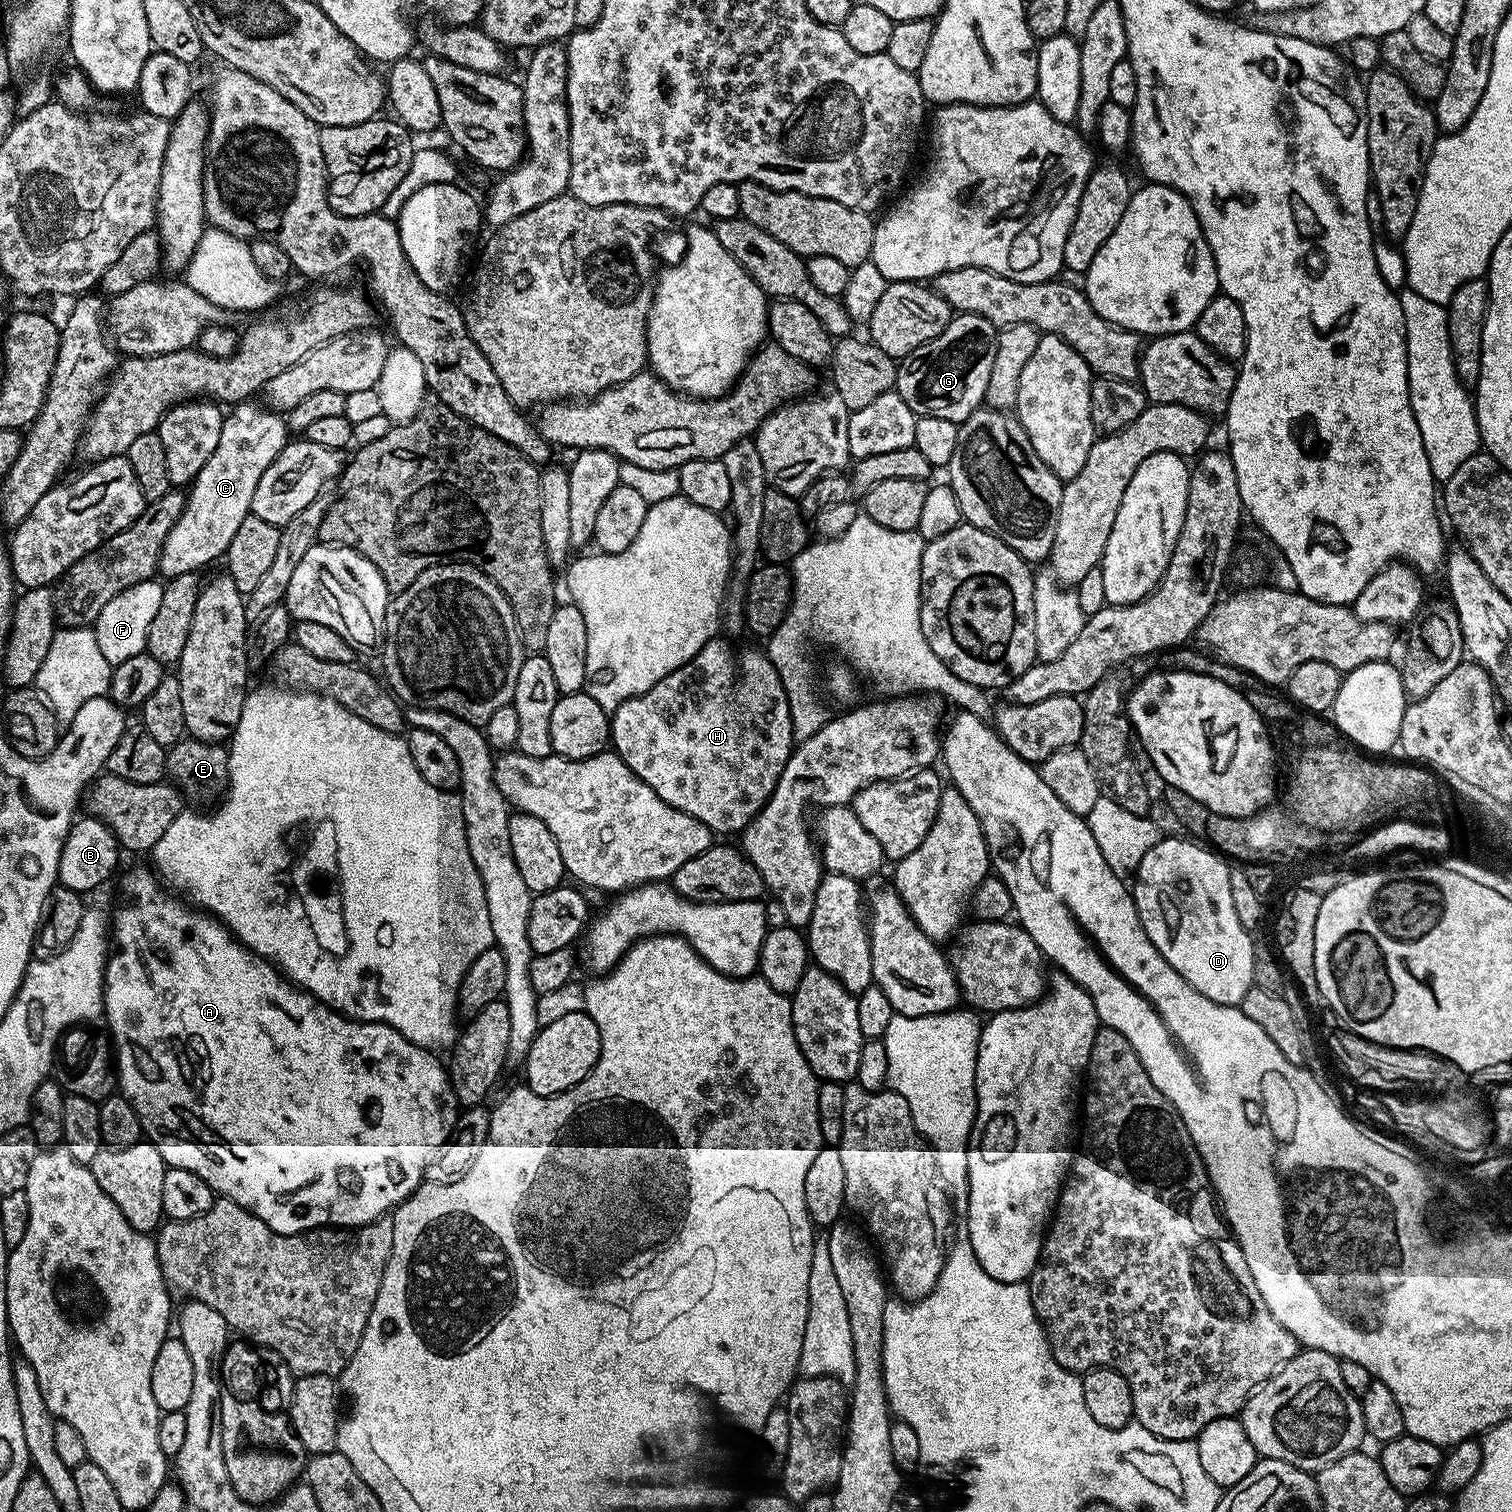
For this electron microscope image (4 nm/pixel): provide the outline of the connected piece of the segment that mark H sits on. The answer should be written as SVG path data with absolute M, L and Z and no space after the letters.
M710 638L690 662L666 674L646 694L622 702L610 716L610 748L674 810L698 818L713 834L739 834L774 794L792 753L794 737L790 702L773 657L748 648L739 660L729 641L724 640Z

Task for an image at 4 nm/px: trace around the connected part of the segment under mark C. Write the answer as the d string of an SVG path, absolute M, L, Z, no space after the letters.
M241 402L225 415L218 446L214 446L214 454L206 458L206 466L202 466L202 470L187 489L184 513L180 515L178 522L174 522L170 534L166 534L166 542L160 551L158 572L161 577L171 578L199 573L199 568L214 563L219 556L221 559L227 553L230 542L234 542L238 526L242 526L242 518L251 513L254 490L262 474L266 474L274 458L278 458L284 445L289 443L290 433L285 417L275 410L269 410L264 406L259 408L252 403L256 402Z

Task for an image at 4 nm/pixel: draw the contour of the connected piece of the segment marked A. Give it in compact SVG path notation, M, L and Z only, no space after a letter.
M151 871L149 872L134 873L120 888L121 908L116 913L113 911L110 916L110 922L114 931L115 951L109 955L108 963L104 969L103 1019L105 1021L108 1020L106 1028L112 1037L114 1045L114 1055L118 1069L118 1088L127 1100L132 1101L134 1110L140 1119L140 1127L143 1135L155 1146L158 1154L162 1154L164 1163L168 1168L181 1168L182 1170L190 1170L190 1174L198 1174L198 1178L202 1178L202 1182L206 1182L212 1188L213 1192L216 1193L217 1197L233 1200L238 1206L245 1208L247 1212L252 1212L258 1218L262 1218L262 1222L266 1222L266 1226L270 1226L270 1230L274 1230L283 1236L298 1236L302 1232L312 1231L313 1228L360 1228L364 1224L369 1224L370 1222L379 1220L382 1216L389 1215L395 1209L396 1205L407 1200L421 1184L425 1183L429 1162L439 1152L441 1146L448 1140L453 1128L456 1126L458 1101L452 1089L450 1072L446 1067L445 1061L443 1064L436 1057L439 1055L435 1051L423 1048L417 1044L411 1044L406 1037L398 1034L398 1030L394 1030L388 1024L366 1022L365 1020L351 1020L350 1017L343 1016L341 1012L336 1012L333 1008L326 1007L317 996L311 996L303 988L293 984L287 976L282 974L281 969L273 961L265 960L257 952L251 952L245 944L241 944L220 923L217 917L203 910L193 910L183 899L177 898L175 895L165 891L161 881Z

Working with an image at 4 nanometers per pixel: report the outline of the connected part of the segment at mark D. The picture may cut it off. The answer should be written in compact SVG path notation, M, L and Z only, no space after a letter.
M1161 838L1157 844L1150 850L1146 851L1146 856L1142 858L1142 862L1136 868L1134 880L1136 885L1131 885L1130 891L1132 898L1136 902L1138 910L1138 918L1142 922L1142 926L1146 930L1146 934L1150 938L1150 942L1154 942L1154 946L1158 950L1158 954L1162 954L1162 958L1166 958L1166 962L1170 962L1170 966L1174 966L1174 970L1178 970L1178 974L1182 974L1182 978L1186 978L1186 982L1190 986L1194 986L1194 990L1198 990L1198 994L1206 994L1206 998L1210 998L1219 1004L1230 1004L1238 1006L1242 1002L1242 998L1253 988L1252 975L1254 974L1254 940L1251 940L1249 929L1242 926L1242 922L1238 922L1238 914L1234 910L1234 902L1230 895L1230 864L1223 855L1217 854L1211 847L1203 848L1192 838Z

